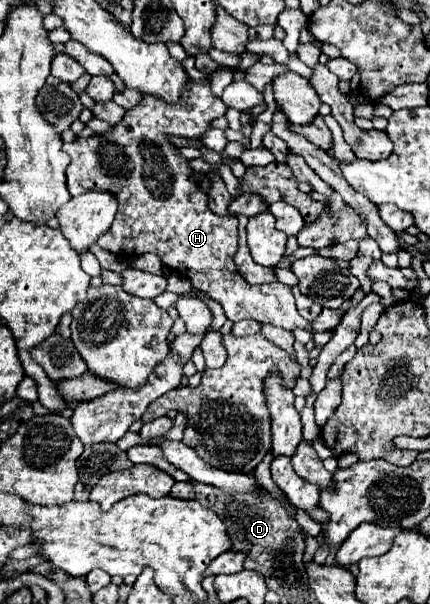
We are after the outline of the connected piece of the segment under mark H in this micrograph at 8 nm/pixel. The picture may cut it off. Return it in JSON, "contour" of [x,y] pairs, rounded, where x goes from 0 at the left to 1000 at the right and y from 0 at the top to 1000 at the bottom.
{"contour":[[[440,136],[435,149],[421,159],[426,169],[412,172],[384,172],[379,166],[365,166],[360,159],[337,156],[328,172],[309,182],[295,182],[281,205],[263,212],[258,222],[221,222],[212,228],[174,228],[160,238],[147,238],[147,248],[160,255],[165,268],[156,275],[156,308],[165,325],[181,325],[202,318],[202,311],[258,318],[272,328],[281,328],[281,348],[272,351],[258,377],[226,397],[226,404],[240,414],[253,414],[272,424],[323,424],[337,417],[365,421],[379,437],[398,447],[412,447],[430,454],[449,477],[472,480],[495,497],[505,497],[523,523],[542,533],[584,526],[607,536],[635,536],[658,546],[709,546],[709,530],[695,523],[686,510],[686,497],[677,487],[677,477],[653,467],[630,470],[579,470],[542,437],[542,424],[551,417],[551,361],[547,358],[505,358],[481,341],[481,321],[444,298],[444,281],[435,275],[435,265],[421,262],[407,252],[407,242],[393,238],[388,225],[430,225],[463,232],[467,222],[486,215],[491,199],[523,189],[528,175],[491,156],[486,136],[453,139]]]}

